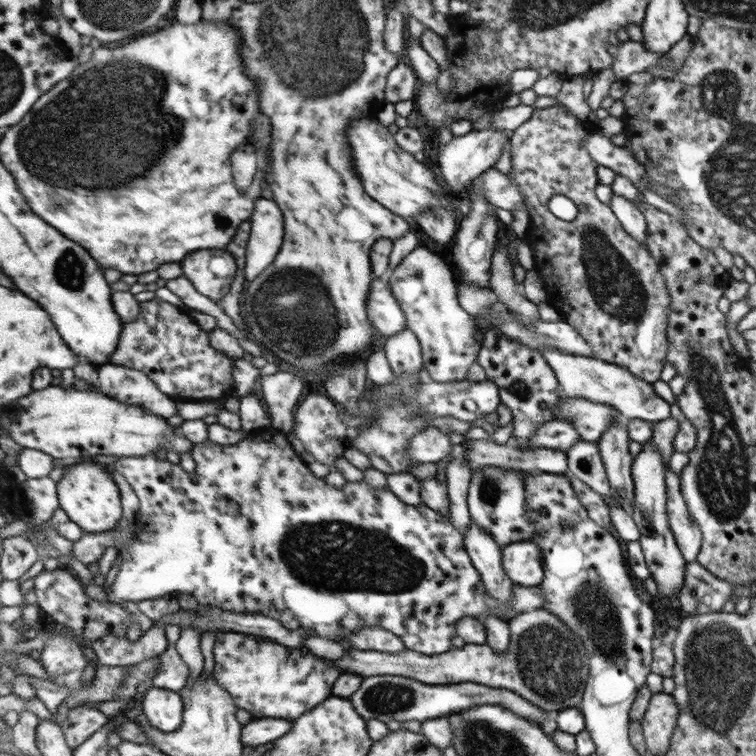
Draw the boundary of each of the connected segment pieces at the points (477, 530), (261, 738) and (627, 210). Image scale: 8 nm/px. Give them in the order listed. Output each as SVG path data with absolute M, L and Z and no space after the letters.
M470 520L470 525L463 534L462 544L470 555L471 562L480 573L488 593L500 601L502 615L508 615L506 605L512 599L512 579L507 576L503 567L503 548L486 533L480 525Z
M263 718L254 719L244 726L243 742L245 745L260 746L274 743L278 738L286 736L294 726L293 719Z
M613 193L611 206L612 210L615 210L616 218L620 219L620 222L624 226L624 230L628 230L628 234L632 238L638 239L640 243L644 243L644 246L647 246L647 219L643 211L640 210L638 202L632 202L622 195Z

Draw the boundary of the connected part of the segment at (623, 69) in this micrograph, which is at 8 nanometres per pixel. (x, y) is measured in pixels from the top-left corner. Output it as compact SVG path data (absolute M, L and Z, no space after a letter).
M622 41L620 45L610 46L607 51L612 54L612 68L614 76L617 80L626 83L629 76L636 73L647 72L648 67L652 67L654 63L658 63L666 54L654 54L641 42Z

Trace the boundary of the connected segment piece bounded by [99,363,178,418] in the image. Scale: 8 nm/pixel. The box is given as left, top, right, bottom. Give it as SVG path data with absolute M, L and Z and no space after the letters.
M106 364L100 367L100 389L128 406L142 406L162 417L178 415L177 398L164 394L148 374L141 370Z

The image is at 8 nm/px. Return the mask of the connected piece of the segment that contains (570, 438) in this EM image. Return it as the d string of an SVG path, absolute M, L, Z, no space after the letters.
M559 418L545 423L528 439L530 439L530 448L544 447L566 452L572 443L580 439L580 434L571 420Z

